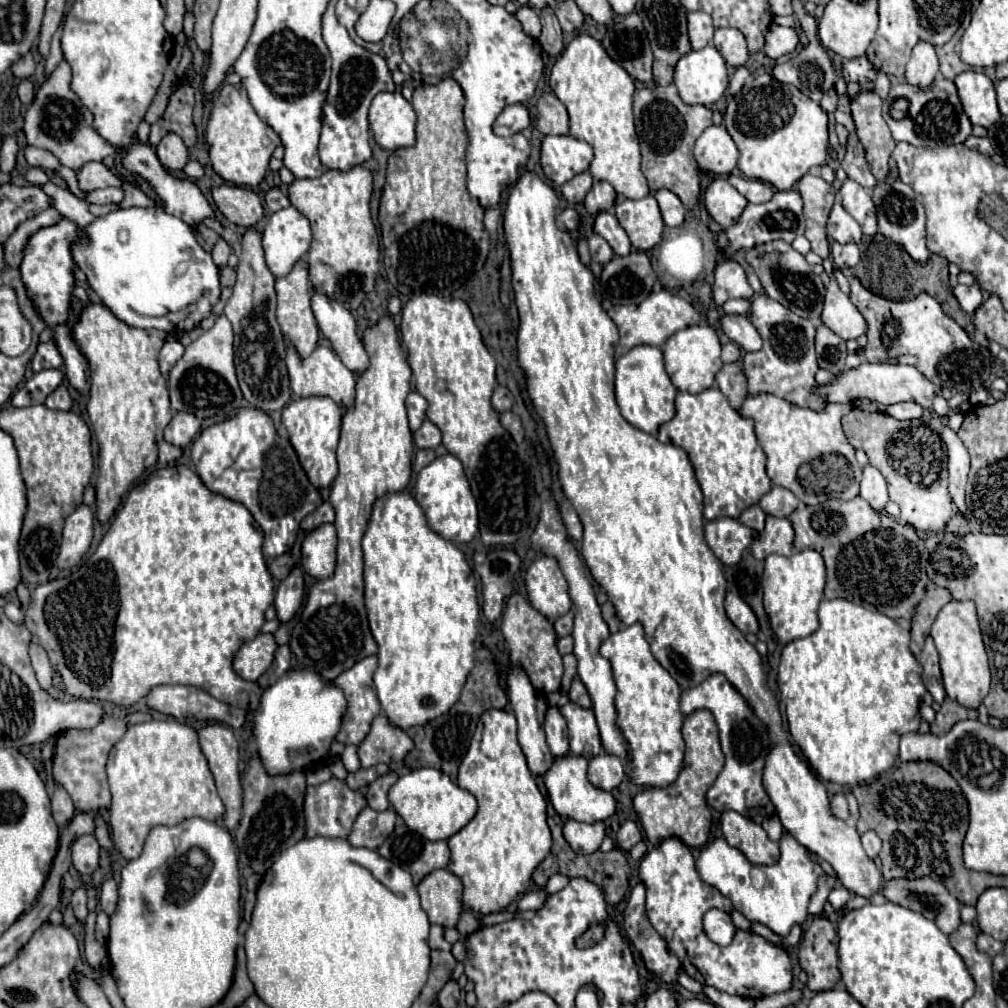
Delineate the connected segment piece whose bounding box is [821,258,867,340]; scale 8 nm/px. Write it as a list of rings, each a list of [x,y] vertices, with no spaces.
[[[829,258],[823,260],[823,268],[831,276],[831,284],[825,294],[821,320],[823,324],[827,324],[827,328],[831,328],[843,340],[857,340],[859,336],[867,334],[867,322],[861,316],[861,312],[853,306],[849,296],[839,290],[837,280],[833,278],[833,262]]]

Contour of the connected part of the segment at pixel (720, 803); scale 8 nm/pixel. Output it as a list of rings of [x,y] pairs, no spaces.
[[[711,674],[699,686],[693,686],[681,692],[683,714],[691,714],[693,710],[699,710],[699,708],[707,708],[713,712],[717,728],[719,728],[721,750],[725,756],[725,766],[721,774],[717,776],[715,784],[707,792],[707,804],[715,808],[717,812],[735,810],[747,818],[753,818],[755,814],[771,816],[775,808],[761,784],[765,758],[771,750],[771,740],[769,740],[769,732],[765,724],[755,716],[747,700],[737,692],[737,688],[723,674]]]

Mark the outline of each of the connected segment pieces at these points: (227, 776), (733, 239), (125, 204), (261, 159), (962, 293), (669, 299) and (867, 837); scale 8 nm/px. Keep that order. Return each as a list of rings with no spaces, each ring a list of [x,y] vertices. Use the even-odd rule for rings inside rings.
[[[209,722],[207,726],[199,728],[197,734],[199,734],[201,750],[203,750],[203,754],[209,762],[211,772],[213,772],[219,796],[221,796],[225,808],[227,808],[225,826],[229,830],[233,830],[239,824],[239,808],[241,808],[241,802],[243,802],[243,788],[241,788],[241,782],[239,782],[239,746],[237,746],[237,740],[235,740],[231,728],[223,726],[223,724],[217,724],[217,722]]]
[[[797,190],[787,192],[775,192],[775,196],[769,202],[763,204],[747,204],[741,216],[725,230],[729,238],[729,246],[723,250],[725,254],[735,254],[737,250],[749,250],[757,244],[773,242],[773,240],[785,240],[793,242],[795,236],[805,232],[805,220],[803,220],[803,200]]]
[[[125,182],[122,188],[124,191],[124,199],[119,204],[121,208],[130,208],[134,206],[151,207],[157,204],[157,202],[151,200],[139,188],[129,182]]]
[[[225,84],[211,108],[211,116],[207,124],[207,144],[209,144],[213,170],[225,182],[237,186],[257,186],[265,178],[269,170],[269,158],[273,150],[281,144],[281,140],[273,132],[273,128],[257,116],[243,84],[237,86]]]
[[[957,284],[957,286],[953,288],[953,294],[955,294],[955,298],[959,300],[961,308],[963,308],[963,310],[965,310],[969,316],[973,316],[973,314],[975,314],[975,310],[979,308],[979,304],[983,302],[979,284],[973,284],[973,286]]]
[[[659,290],[659,292],[651,292],[641,304],[629,304],[629,306],[613,306],[609,310],[611,320],[617,324],[619,328],[619,344],[615,348],[617,356],[627,354],[633,346],[639,344],[649,344],[649,346],[663,346],[667,342],[669,336],[673,336],[677,330],[683,330],[685,326],[693,326],[699,324],[701,316],[695,312],[695,308],[691,306],[691,302],[683,300],[677,294],[671,294],[669,290]]]
[[[871,830],[863,832],[861,834],[861,844],[863,844],[863,850],[867,852],[869,858],[877,858],[877,854],[881,850],[881,840],[879,840],[879,836],[875,832],[871,832]]]

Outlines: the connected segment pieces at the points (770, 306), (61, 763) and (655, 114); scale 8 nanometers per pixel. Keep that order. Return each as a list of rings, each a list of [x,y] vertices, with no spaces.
[[[759,294],[751,300],[749,318],[763,338],[763,348],[753,354],[745,354],[743,372],[749,382],[749,394],[773,394],[795,406],[811,408],[815,412],[825,410],[827,402],[821,394],[815,394],[817,382],[815,374],[819,370],[815,356],[815,326],[801,316],[795,316],[791,310],[783,308],[779,302],[771,300],[767,294]]]
[[[107,716],[91,730],[67,730],[57,736],[57,748],[53,758],[53,778],[61,782],[69,796],[75,800],[75,808],[79,812],[97,812],[109,808],[111,794],[105,774],[107,754],[123,734],[123,720]]]
[[[675,84],[661,88],[643,88],[635,92],[635,130],[641,146],[641,172],[647,178],[651,190],[667,188],[681,198],[687,210],[691,210],[701,194],[701,176],[697,160],[693,158],[693,146],[699,134],[713,124],[711,110],[707,106],[689,106],[679,98]]]

